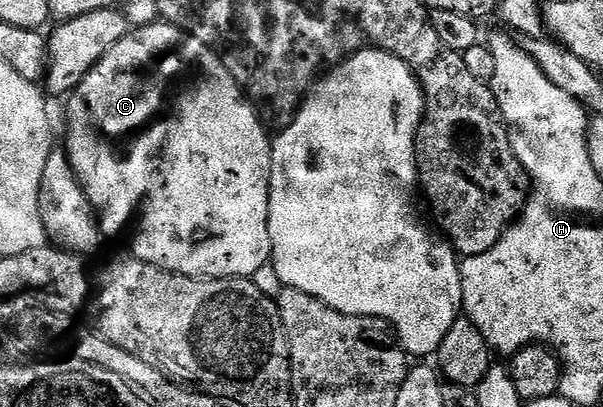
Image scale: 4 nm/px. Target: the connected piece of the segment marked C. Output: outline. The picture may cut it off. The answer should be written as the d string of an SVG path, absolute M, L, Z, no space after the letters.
M157 20L150 26L133 29L125 38L118 40L110 52L90 68L86 80L67 99L68 105L68 159L74 168L76 178L82 184L93 210L98 212L100 233L105 239L116 238L132 222L132 217L140 210L140 227L132 238L130 253L146 264L154 264L163 270L169 270L191 278L252 278L263 265L270 262L272 241L270 240L270 172L272 171L272 138L264 131L265 123L255 106L248 101L240 85L230 76L224 66L221 55L213 52L203 42L198 41L169 26L163 20Z

